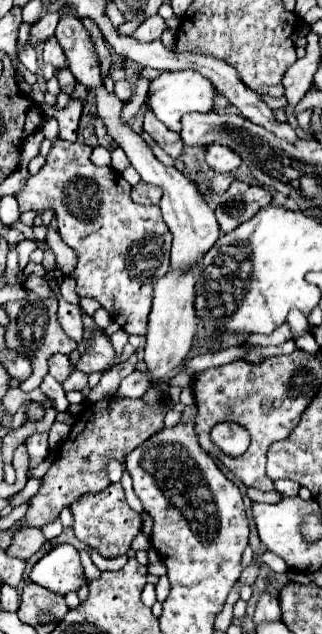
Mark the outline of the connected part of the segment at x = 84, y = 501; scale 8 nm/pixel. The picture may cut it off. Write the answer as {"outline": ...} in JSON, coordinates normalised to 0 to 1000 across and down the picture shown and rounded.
{"outline":[[[345,763],[320,776],[252,782],[220,798],[220,808],[233,817],[233,845],[270,861],[295,864],[326,880],[363,880],[394,874],[394,868],[407,864],[407,852],[438,839],[438,814],[401,801],[376,763]]]}

